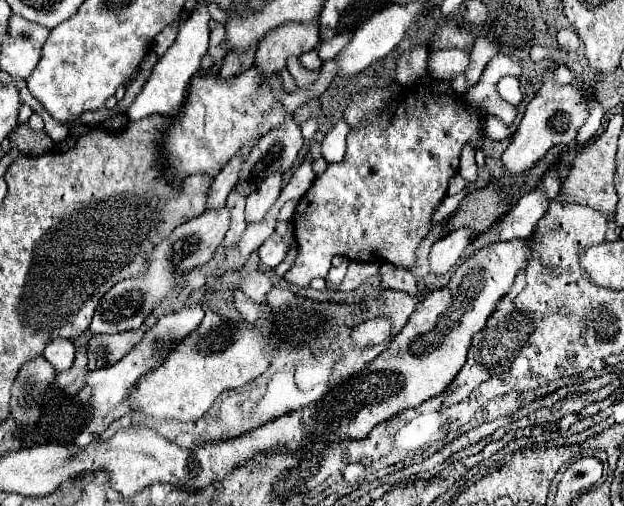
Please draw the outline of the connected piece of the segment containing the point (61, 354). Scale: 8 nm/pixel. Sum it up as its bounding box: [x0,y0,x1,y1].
[44,339,76,373]

